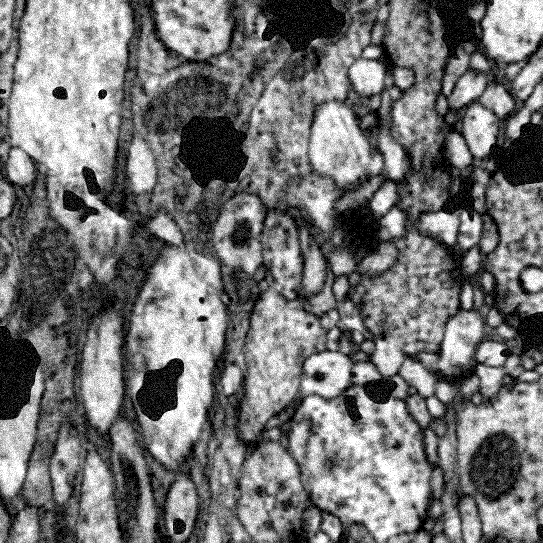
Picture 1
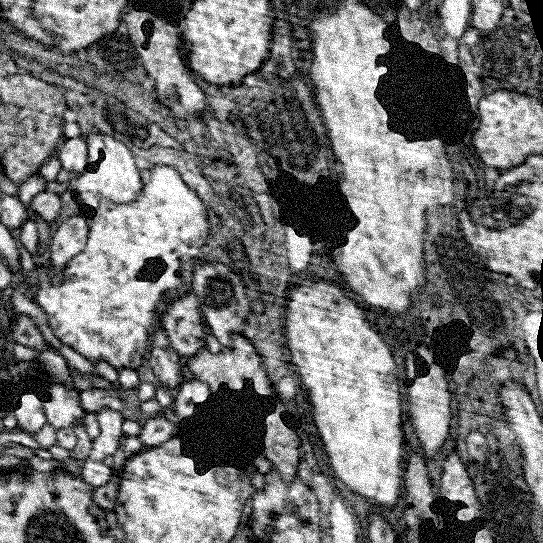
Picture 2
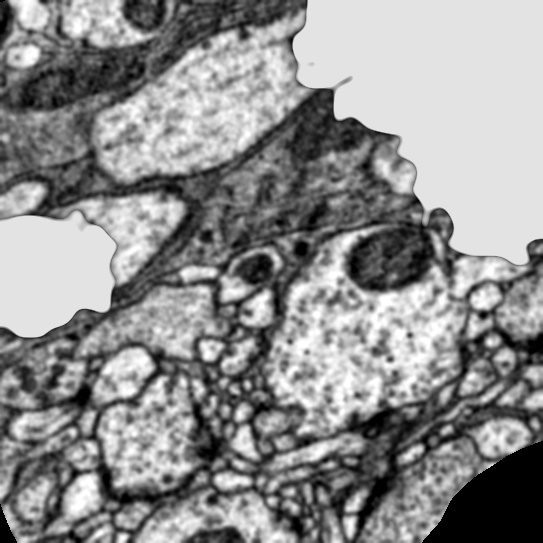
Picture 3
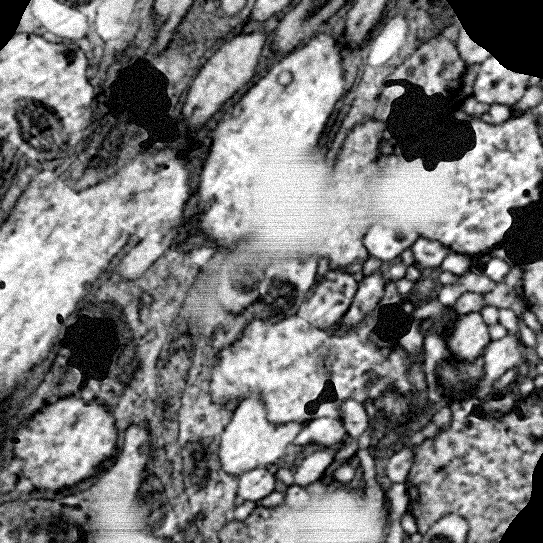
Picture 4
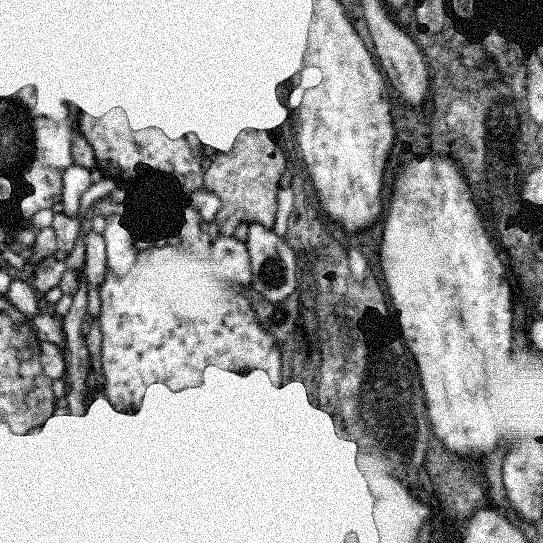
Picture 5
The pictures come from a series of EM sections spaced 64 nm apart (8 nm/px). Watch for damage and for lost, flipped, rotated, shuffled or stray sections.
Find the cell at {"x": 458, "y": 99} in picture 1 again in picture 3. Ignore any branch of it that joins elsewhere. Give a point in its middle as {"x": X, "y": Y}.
{"x": 478, "y": 376}

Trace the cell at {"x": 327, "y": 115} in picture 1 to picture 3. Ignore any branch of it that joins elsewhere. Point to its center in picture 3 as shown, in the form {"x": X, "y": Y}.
{"x": 472, "y": 268}

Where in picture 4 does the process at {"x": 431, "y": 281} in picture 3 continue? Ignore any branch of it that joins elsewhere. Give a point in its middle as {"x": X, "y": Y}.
{"x": 304, "y": 366}

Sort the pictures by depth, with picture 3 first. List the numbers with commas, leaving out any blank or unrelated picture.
3, 5, 2, 4, 1

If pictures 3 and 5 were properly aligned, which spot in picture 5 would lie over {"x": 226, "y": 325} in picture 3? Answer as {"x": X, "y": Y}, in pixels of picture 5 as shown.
{"x": 226, "y": 221}

